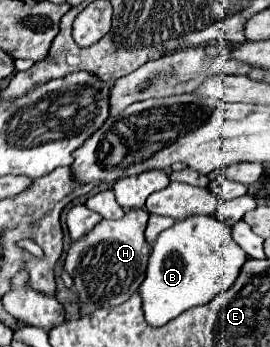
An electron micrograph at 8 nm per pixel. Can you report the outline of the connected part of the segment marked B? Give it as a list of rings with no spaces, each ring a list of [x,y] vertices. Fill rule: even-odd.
[[[191,215],[177,221],[153,243],[147,275],[139,287],[147,323],[161,327],[183,311],[205,305],[235,283],[245,259],[245,251],[231,239],[231,229],[215,215]]]

